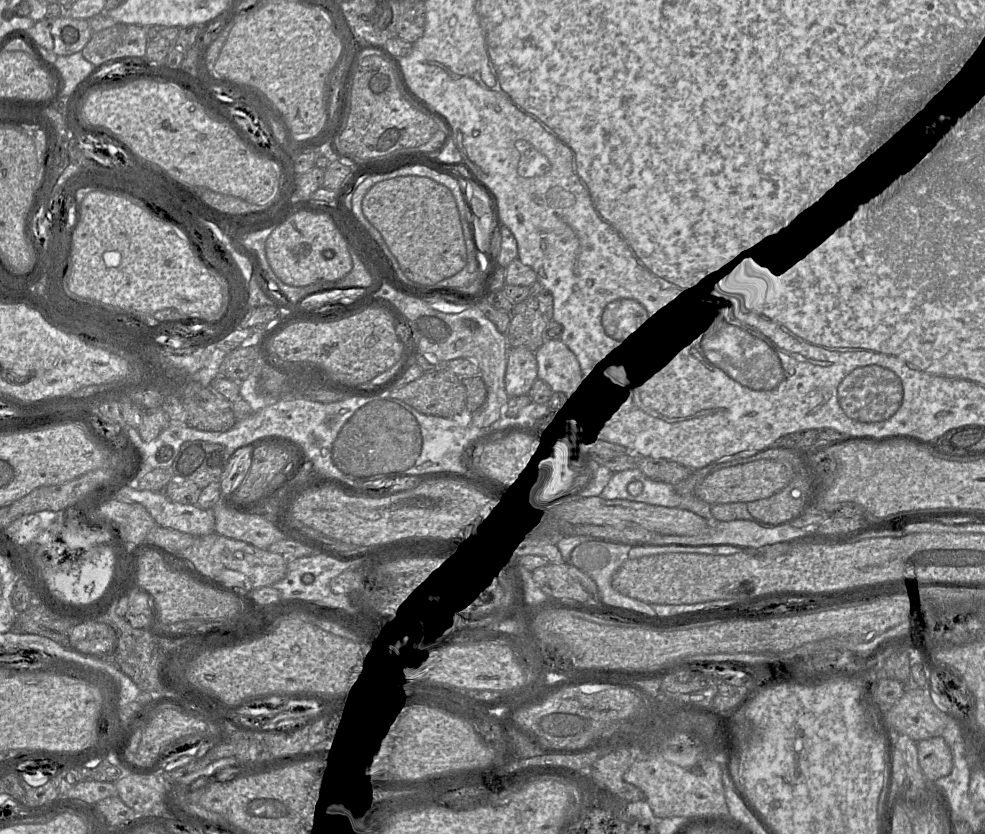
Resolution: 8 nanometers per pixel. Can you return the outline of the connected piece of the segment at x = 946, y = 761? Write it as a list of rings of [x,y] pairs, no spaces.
[[[942,736],[917,742],[920,768],[928,782],[947,776],[953,768],[952,752]]]

